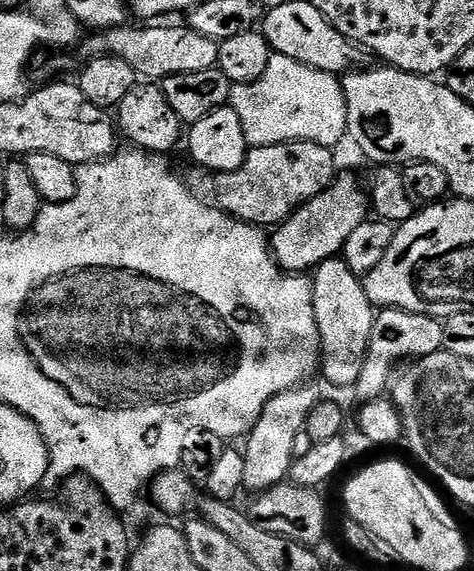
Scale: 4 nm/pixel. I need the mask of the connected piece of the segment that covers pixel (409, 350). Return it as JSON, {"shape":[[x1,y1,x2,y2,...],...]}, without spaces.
{"shape":[[396,307,382,308,373,321,373,333,369,337,365,365,361,369,361,377,355,382,354,394,359,394,360,400,363,401,380,398,400,364,404,361,422,359,424,355,432,355,442,350,443,324,435,316,409,313]]}

